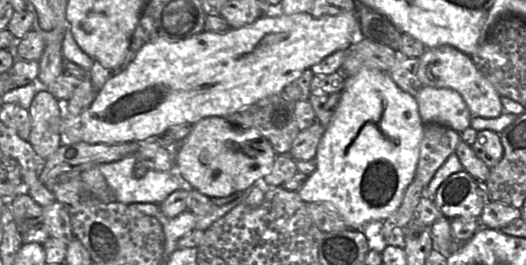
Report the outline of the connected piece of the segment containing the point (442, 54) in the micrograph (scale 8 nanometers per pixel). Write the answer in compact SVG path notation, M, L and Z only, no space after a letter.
M450 45L425 49L419 57L418 78L423 86L450 88L457 91L465 101L472 116L496 118L504 112L501 95L477 68L472 58Z

